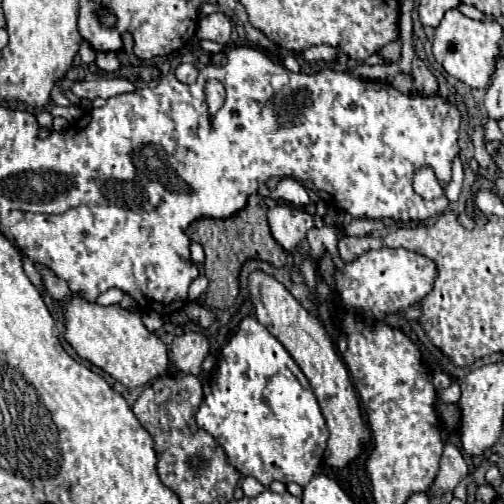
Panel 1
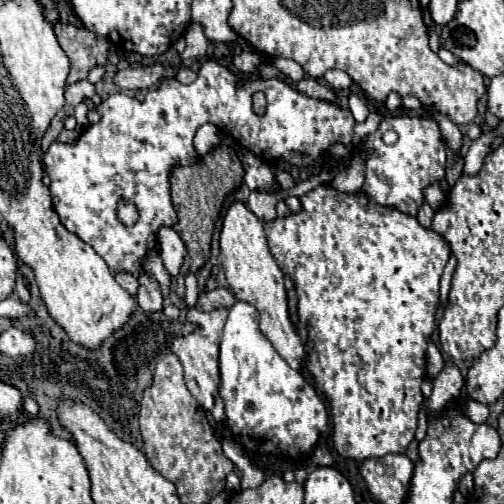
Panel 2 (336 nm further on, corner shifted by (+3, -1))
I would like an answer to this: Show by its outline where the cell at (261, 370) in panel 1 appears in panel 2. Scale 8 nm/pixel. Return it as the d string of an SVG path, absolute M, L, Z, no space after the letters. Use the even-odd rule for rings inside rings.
M235 302L229 310L221 338L219 394L225 404L225 424L233 438L251 454L307 456L327 430L329 414L315 388L277 354L259 330L259 314L247 302Z

